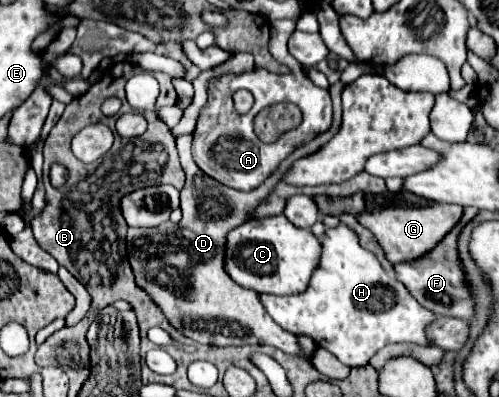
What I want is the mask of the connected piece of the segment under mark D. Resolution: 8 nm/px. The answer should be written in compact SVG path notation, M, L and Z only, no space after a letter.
M238 53L238 55L232 55L220 67L204 71L194 81L193 102L184 111L178 125L171 129L174 137L178 137L176 143L178 143L180 163L186 173L186 185L180 191L180 201L182 201L180 207L184 217L178 225L164 223L150 229L130 227L128 253L130 253L130 263L134 263L132 269L136 273L136 283L146 293L150 293L150 297L154 299L154 303L160 305L160 309L170 319L170 323L186 337L206 345L272 345L284 353L298 355L301 351L298 337L284 331L278 323L274 323L274 319L262 307L260 295L252 289L240 287L238 283L230 281L230 275L226 275L226 269L224 269L226 235L234 227L240 227L242 223L252 219L256 207L264 203L266 197L272 193L272 189L282 181L282 175L292 167L292 161L282 163L280 169L272 173L272 177L256 191L242 193L204 175L200 167L194 163L192 151L190 151L192 133L189 132L194 130L197 116L208 101L210 79L216 79L228 73L246 73L252 67L254 67L254 57L250 53Z

